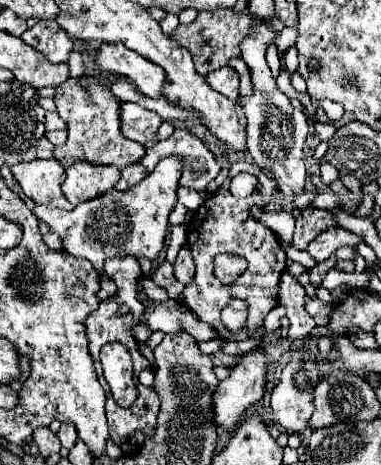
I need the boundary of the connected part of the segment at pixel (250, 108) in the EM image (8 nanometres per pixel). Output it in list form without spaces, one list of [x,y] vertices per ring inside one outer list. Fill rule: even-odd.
[[[254,17],[252,31],[246,35],[246,39],[240,43],[242,59],[252,71],[252,95],[240,97],[238,103],[244,109],[246,115],[246,145],[250,151],[250,157],[254,159],[256,167],[262,167],[268,171],[276,183],[278,189],[286,195],[298,195],[304,193],[304,181],[306,181],[306,167],[302,159],[302,147],[308,137],[308,121],[306,115],[292,107],[290,99],[276,87],[276,77],[272,75],[268,63],[266,63],[266,49],[276,37],[270,19],[258,19]]]

